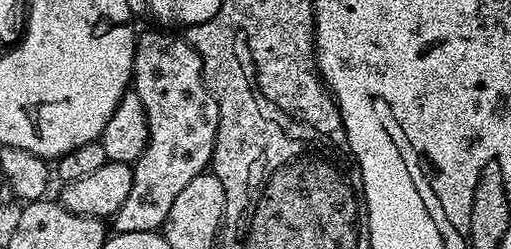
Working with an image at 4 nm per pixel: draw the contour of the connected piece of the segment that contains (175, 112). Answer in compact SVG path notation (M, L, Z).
M151 27L148 33L140 32L135 38L135 58L133 59L133 91L141 99L145 107L145 115L149 123L149 139L145 151L133 163L133 187L125 203L121 203L121 211L113 218L115 233L154 233L162 230L169 210L173 208L177 195L192 179L197 179L210 166L213 147L217 139L219 126L219 108L213 95L203 82L203 64L199 53L186 36L174 37L174 32L164 31L159 27Z

